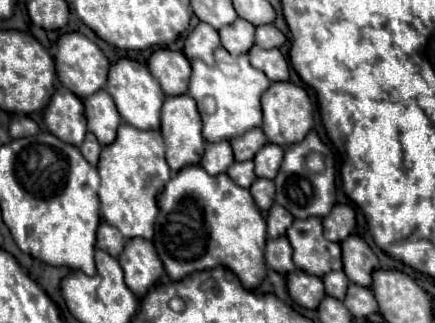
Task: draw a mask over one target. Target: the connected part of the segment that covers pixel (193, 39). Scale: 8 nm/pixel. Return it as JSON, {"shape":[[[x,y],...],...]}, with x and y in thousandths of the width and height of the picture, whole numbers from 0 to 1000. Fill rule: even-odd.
{"shape":[[[457,71],[425,121],[421,158],[434,183],[453,176],[453,183],[471,189],[476,201],[490,201],[490,158],[499,146],[503,146],[503,102],[485,77]]]}

